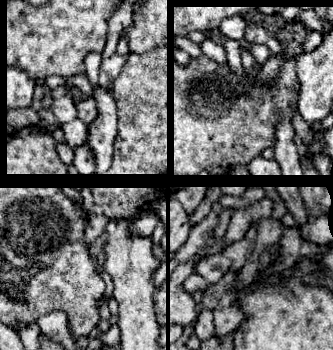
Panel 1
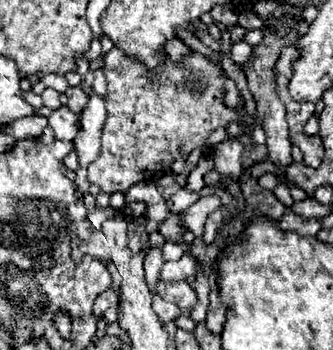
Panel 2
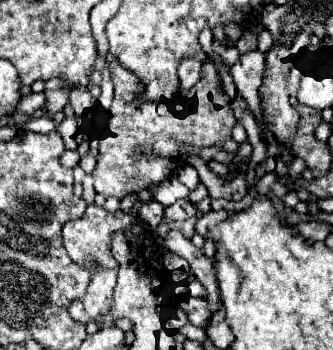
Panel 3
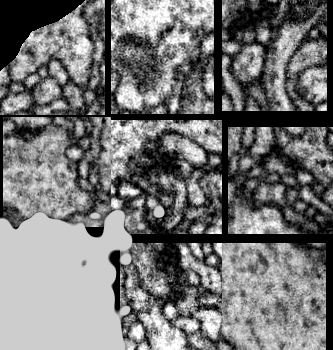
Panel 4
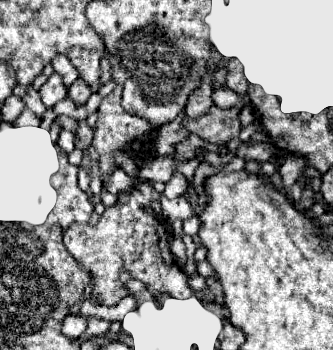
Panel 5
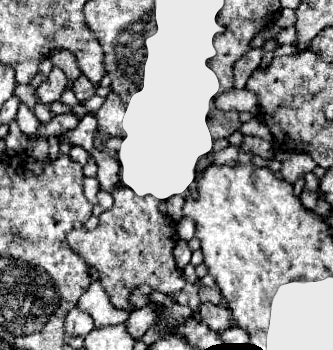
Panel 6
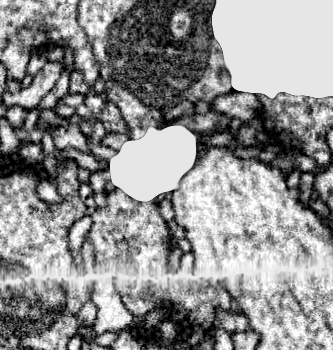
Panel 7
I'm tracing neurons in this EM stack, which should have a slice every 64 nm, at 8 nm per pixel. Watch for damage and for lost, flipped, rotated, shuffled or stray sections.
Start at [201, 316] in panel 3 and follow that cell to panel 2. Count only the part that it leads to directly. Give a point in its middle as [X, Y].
[187, 300]

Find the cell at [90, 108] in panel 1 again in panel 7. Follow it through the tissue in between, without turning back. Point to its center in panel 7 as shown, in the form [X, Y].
[77, 85]

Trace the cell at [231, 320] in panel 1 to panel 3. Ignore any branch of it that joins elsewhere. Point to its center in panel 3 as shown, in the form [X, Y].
[223, 338]

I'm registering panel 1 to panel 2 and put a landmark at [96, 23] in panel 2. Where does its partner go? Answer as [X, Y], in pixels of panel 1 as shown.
[108, 30]

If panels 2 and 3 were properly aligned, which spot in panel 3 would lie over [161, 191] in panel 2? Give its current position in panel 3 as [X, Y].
[166, 200]

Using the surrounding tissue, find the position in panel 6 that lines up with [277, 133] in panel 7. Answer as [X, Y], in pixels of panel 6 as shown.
[284, 133]

